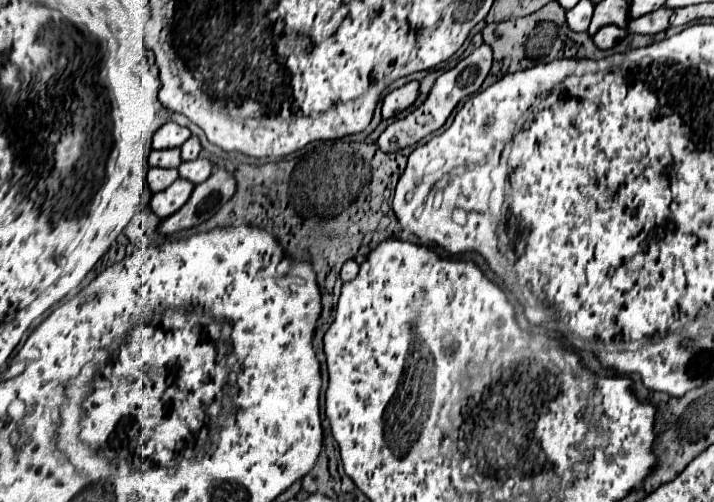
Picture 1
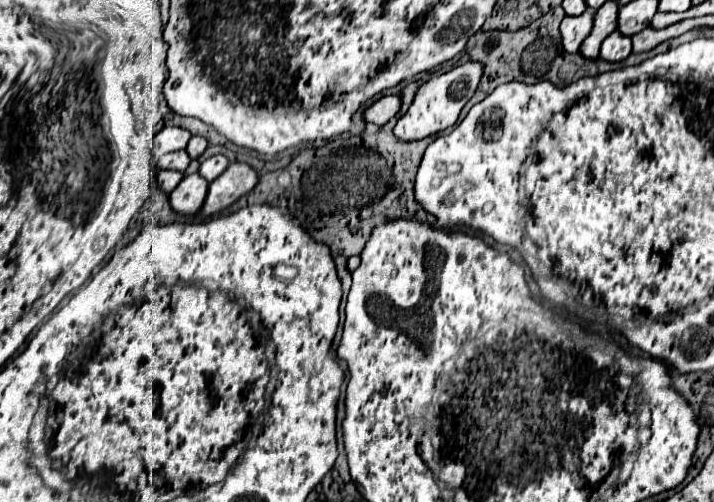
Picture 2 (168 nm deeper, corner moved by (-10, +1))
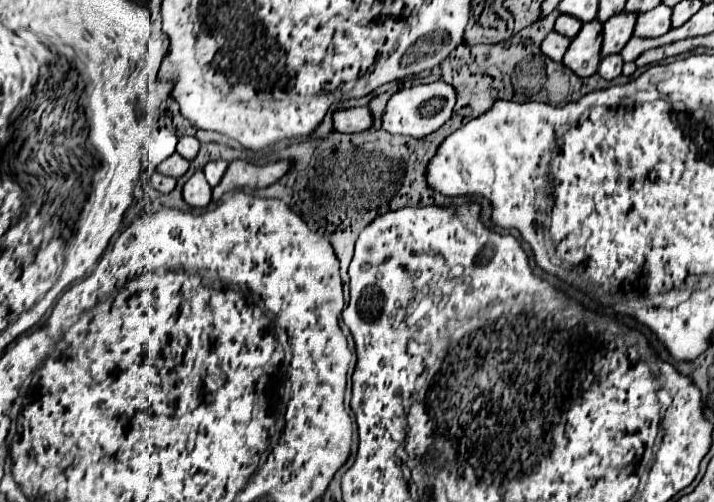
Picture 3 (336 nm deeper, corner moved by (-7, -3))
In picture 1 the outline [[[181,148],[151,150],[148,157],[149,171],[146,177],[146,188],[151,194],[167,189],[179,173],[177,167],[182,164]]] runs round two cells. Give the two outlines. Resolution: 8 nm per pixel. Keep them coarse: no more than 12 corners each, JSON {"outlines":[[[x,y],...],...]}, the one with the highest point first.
{"outlines":[[[181,148],[151,150],[149,168],[182,164]],[[149,168],[146,188],[155,194],[178,179],[177,168]]]}

